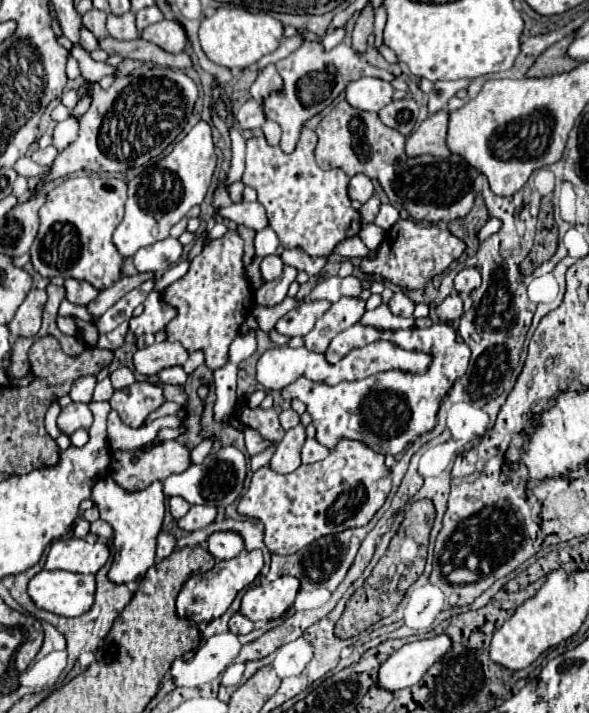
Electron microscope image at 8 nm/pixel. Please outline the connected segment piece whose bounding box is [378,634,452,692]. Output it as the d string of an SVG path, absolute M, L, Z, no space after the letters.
M446 634L404 644L380 666L378 686L396 692L416 684L424 672L448 652L448 648L452 648L452 638Z

